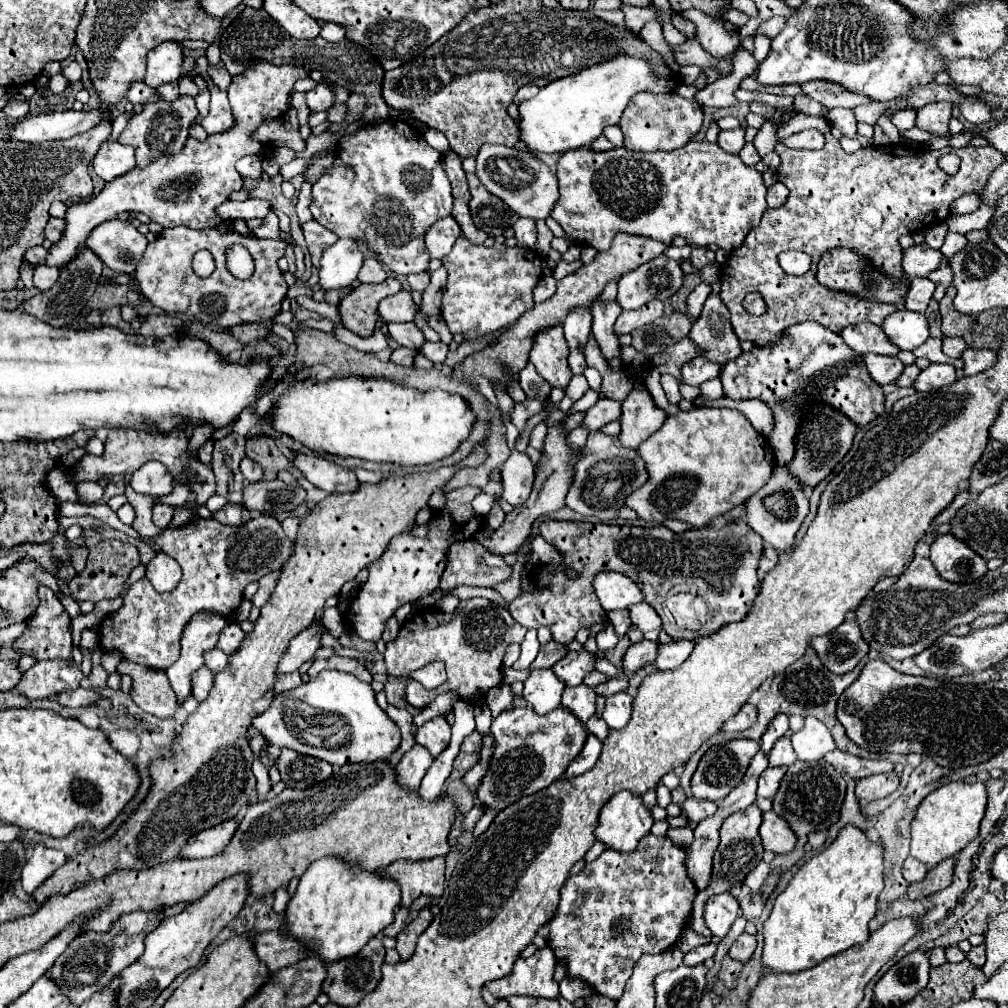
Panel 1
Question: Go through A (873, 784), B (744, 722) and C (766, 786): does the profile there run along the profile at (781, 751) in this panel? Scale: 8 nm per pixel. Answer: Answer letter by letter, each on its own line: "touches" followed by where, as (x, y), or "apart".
A: apart
B: apart
C: touches (778, 766)

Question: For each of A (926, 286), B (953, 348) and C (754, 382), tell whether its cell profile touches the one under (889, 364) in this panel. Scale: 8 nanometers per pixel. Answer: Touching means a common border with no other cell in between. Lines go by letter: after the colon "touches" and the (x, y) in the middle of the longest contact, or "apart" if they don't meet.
A: apart
B: apart
C: touches (870, 375)

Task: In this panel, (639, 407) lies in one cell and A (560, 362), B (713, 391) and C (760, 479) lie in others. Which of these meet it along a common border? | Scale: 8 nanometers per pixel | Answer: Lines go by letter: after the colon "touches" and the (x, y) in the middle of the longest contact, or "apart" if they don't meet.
A: apart
B: apart
C: touches (653, 432)

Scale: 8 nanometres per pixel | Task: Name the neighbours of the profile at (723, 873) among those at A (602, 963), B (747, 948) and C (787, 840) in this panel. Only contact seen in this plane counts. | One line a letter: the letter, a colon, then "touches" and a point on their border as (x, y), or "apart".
A: touches (692, 905)
B: apart
C: touches (759, 834)

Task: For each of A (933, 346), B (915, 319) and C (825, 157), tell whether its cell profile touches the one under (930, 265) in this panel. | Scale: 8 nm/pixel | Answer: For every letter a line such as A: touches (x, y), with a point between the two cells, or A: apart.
A: apart
B: apart
C: touches (901, 266)

